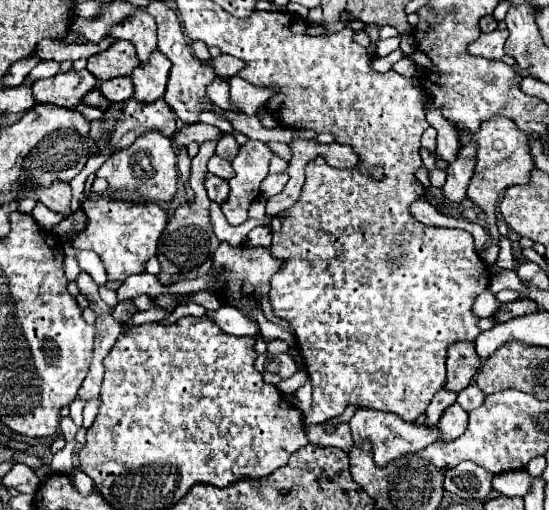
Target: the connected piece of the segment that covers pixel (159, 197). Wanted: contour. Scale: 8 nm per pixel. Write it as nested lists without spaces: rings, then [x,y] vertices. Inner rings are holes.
[[[145,132],[129,148],[111,154],[107,162],[103,162],[103,166],[95,172],[95,176],[107,180],[113,198],[127,196],[135,202],[151,202],[151,204],[171,202],[177,192],[177,178],[179,178],[175,148],[171,140],[161,136],[159,132]]]

